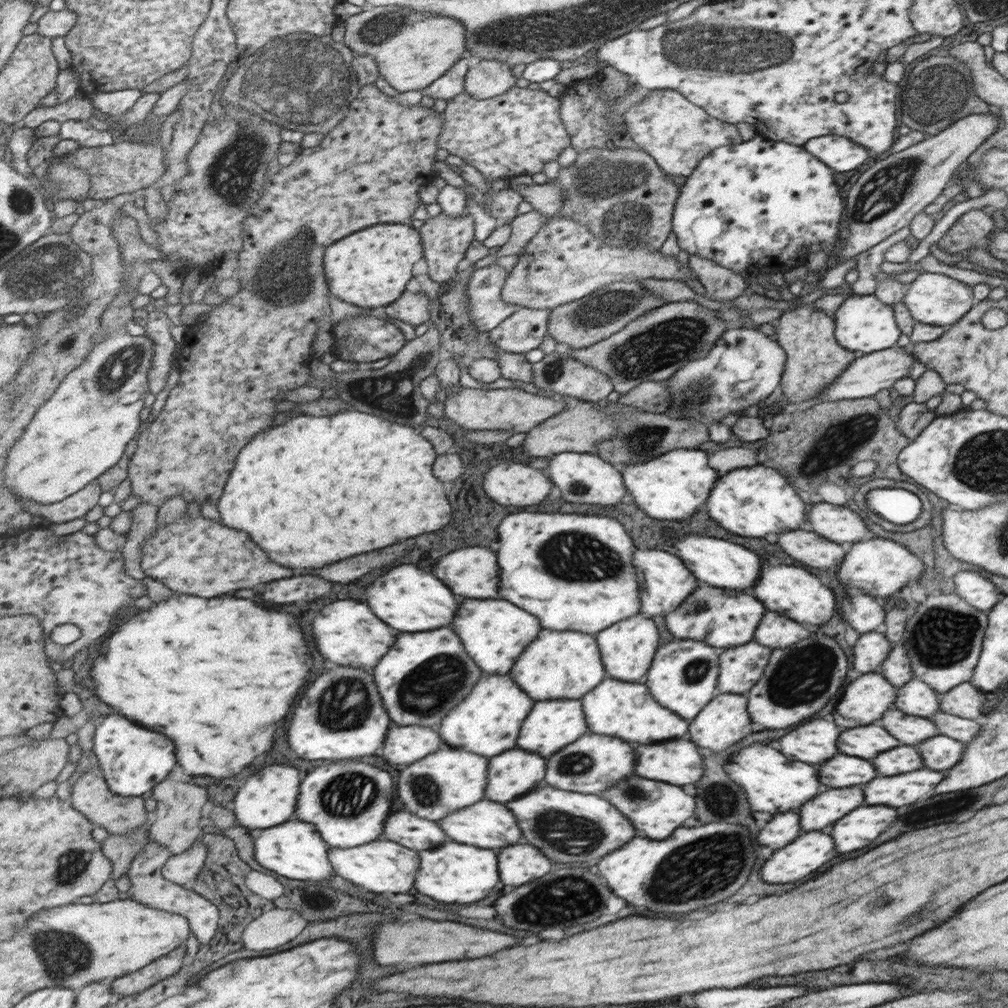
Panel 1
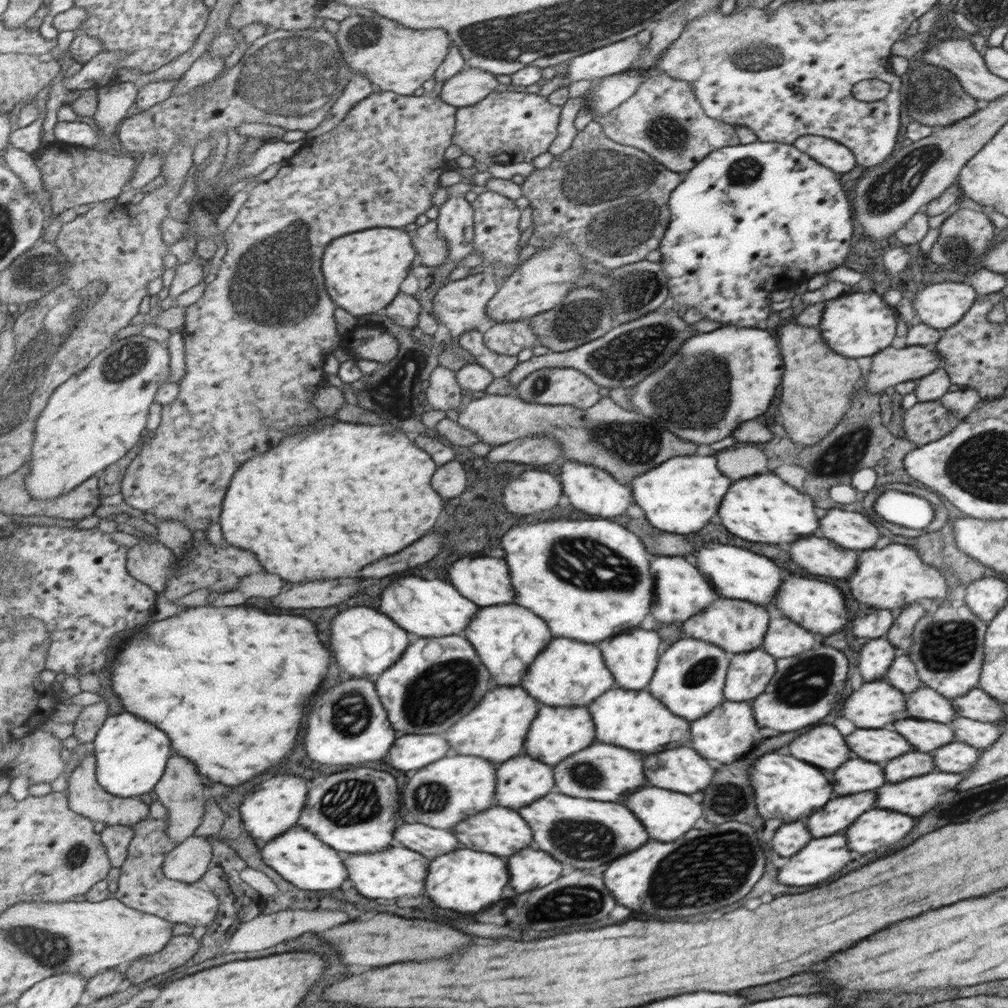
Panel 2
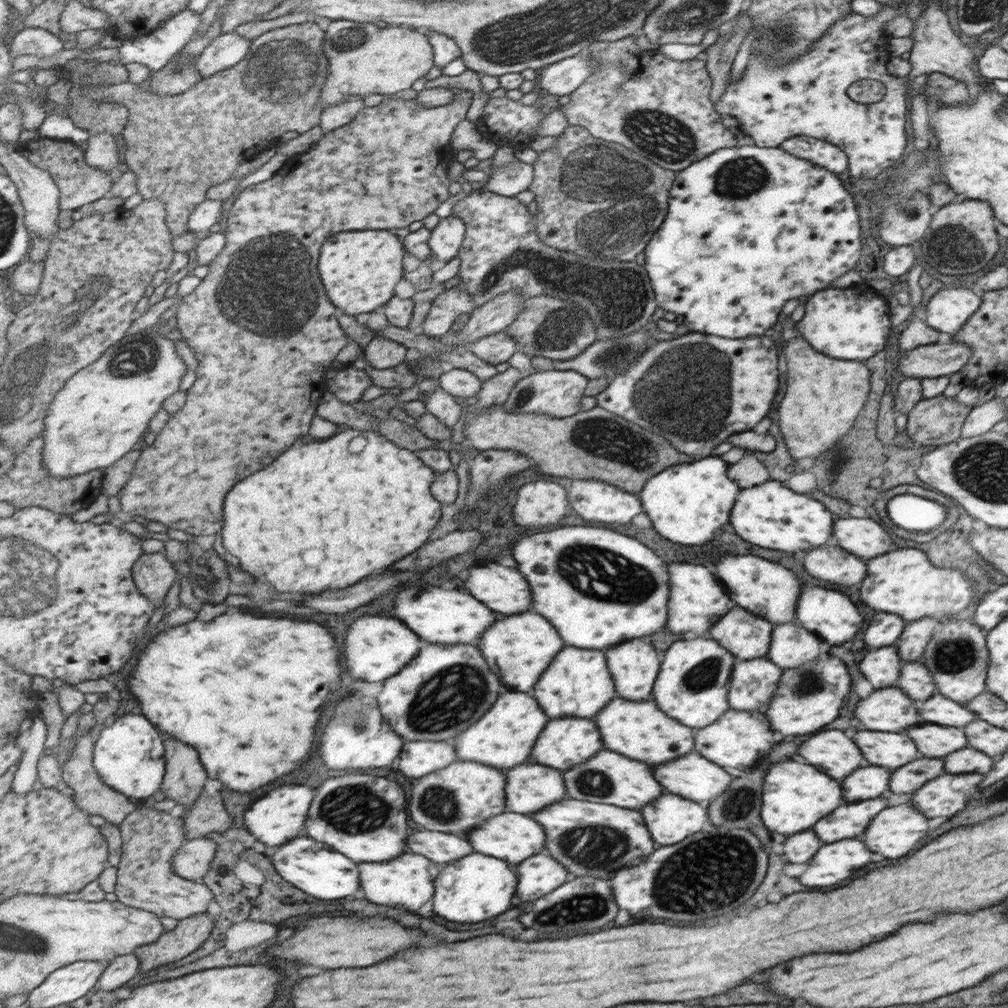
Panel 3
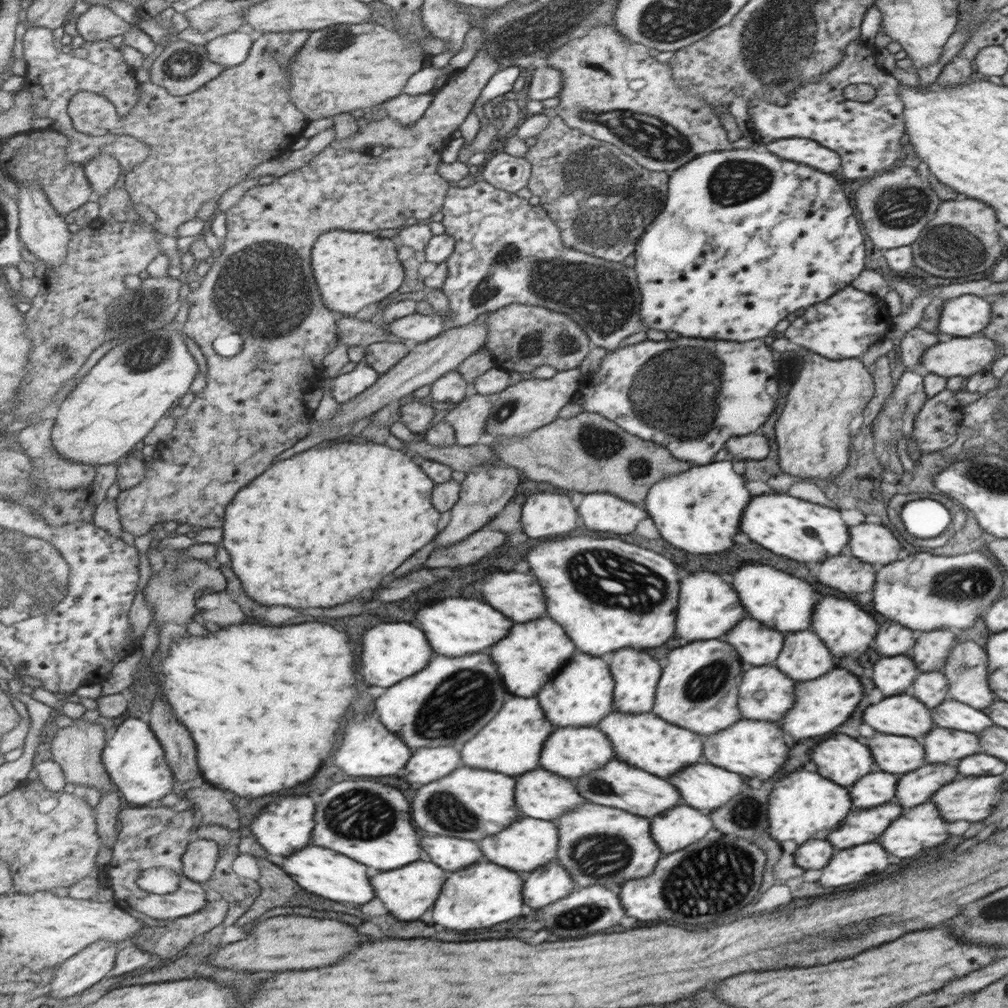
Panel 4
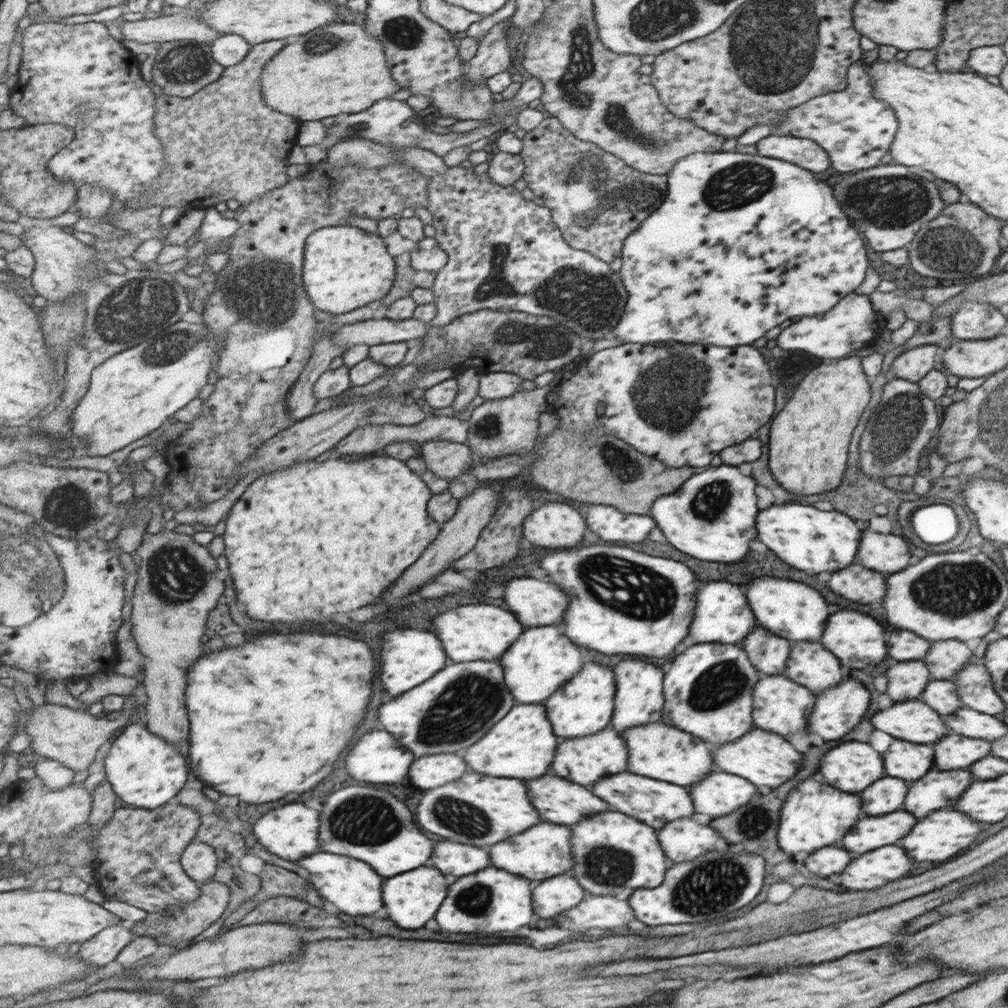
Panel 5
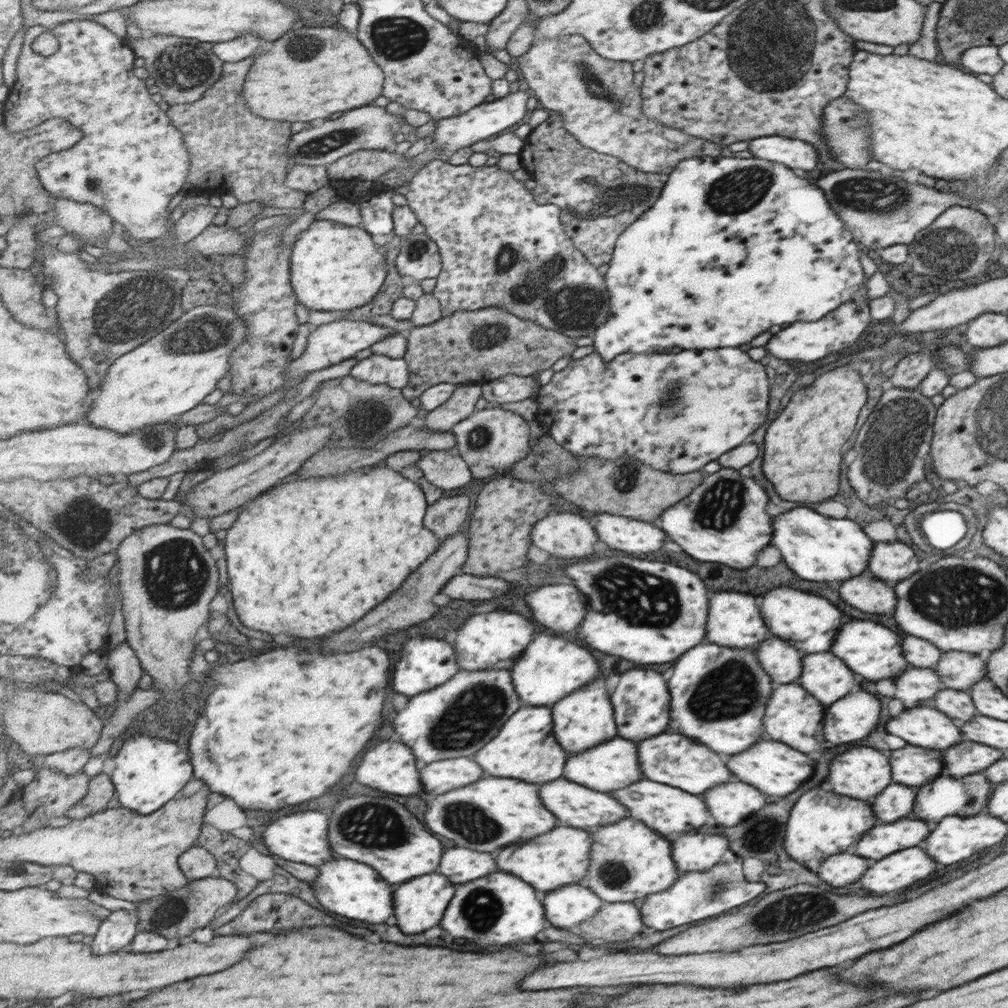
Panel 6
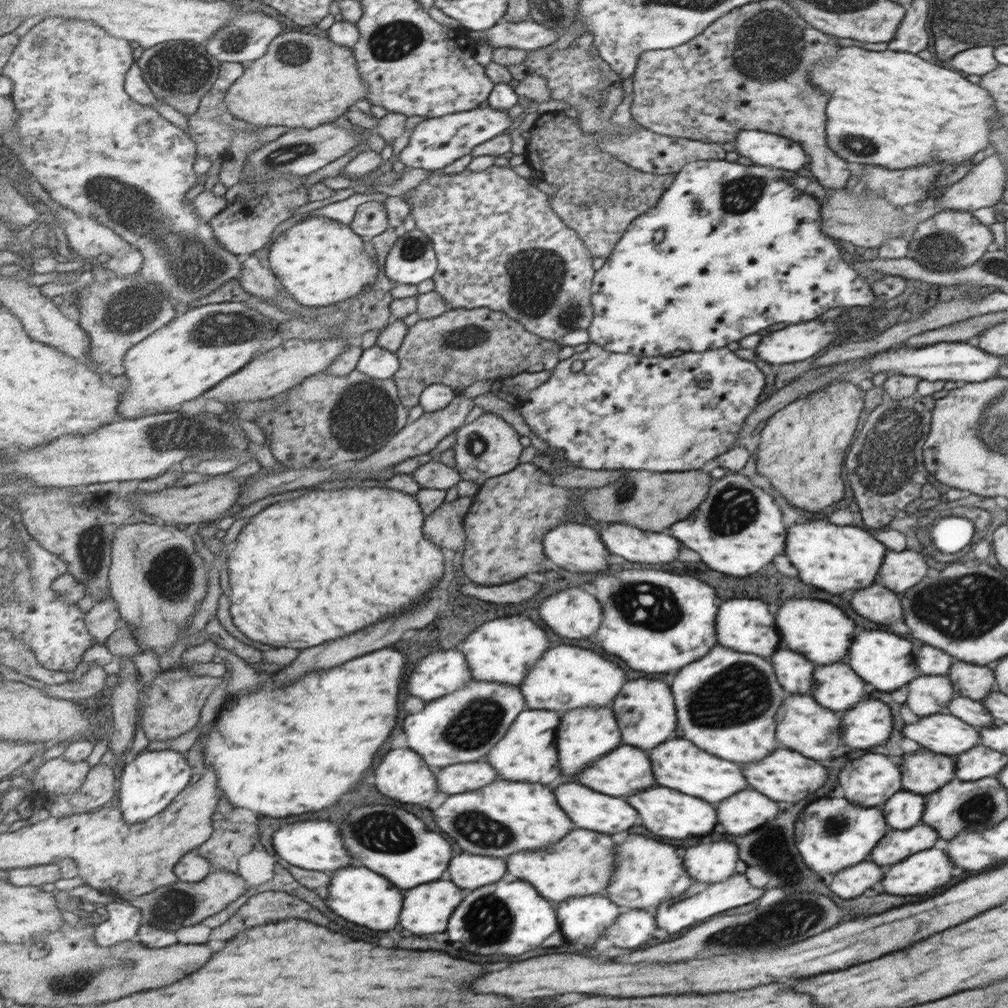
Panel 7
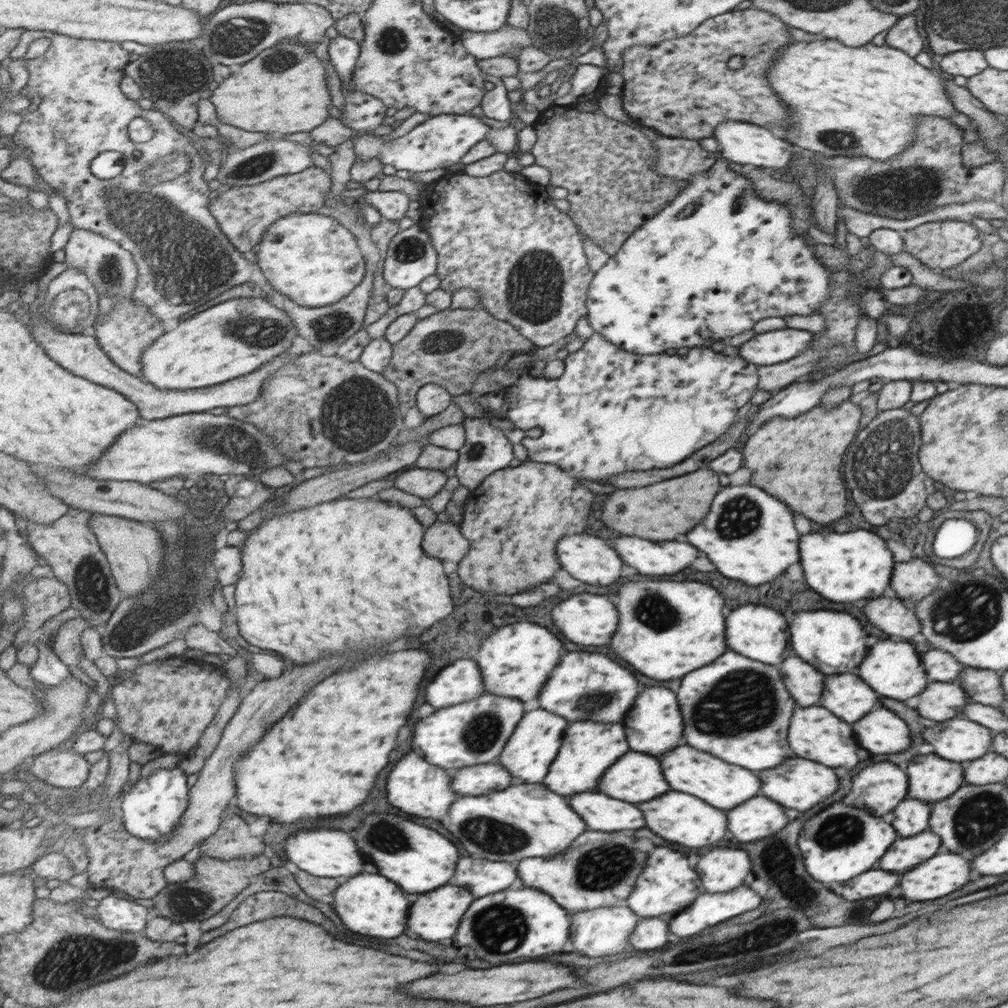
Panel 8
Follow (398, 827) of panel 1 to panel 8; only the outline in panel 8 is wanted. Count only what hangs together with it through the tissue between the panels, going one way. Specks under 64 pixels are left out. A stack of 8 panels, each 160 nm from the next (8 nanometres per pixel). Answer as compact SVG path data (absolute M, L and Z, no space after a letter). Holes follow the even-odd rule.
M463 858L459 862L459 876L455 876L455 884L469 888L477 898L501 892L509 887L514 887L515 882L520 882L517 864L510 862L495 862L492 860L475 860L475 858Z

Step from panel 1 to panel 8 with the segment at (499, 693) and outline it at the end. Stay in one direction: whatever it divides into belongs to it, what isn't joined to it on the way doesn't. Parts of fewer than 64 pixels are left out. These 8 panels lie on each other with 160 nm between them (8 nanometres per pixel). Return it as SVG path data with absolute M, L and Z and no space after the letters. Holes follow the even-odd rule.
M543 708L529 712L523 718L523 724L519 724L519 728L515 730L515 736L511 736L511 744L507 744L507 752L503 752L501 764L515 778L523 778L523 780L529 780L533 783L543 782L553 760L559 754L567 726L569 726L567 718L559 716L559 713L553 714L553 712L547 712Z

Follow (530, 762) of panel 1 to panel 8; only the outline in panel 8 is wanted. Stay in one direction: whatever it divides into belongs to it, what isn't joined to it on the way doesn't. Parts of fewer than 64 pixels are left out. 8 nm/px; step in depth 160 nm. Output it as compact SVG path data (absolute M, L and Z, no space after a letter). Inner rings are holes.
M583 792L571 798L571 806L575 812L579 812L579 816L583 816L583 820L587 820L587 824L591 824L591 830L597 832L643 828L643 816L639 808L605 794Z

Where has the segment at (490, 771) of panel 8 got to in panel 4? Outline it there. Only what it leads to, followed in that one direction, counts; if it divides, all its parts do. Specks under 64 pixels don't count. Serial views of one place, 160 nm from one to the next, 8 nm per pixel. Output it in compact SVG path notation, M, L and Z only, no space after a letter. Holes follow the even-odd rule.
M453 746L421 748L407 764L407 778L411 784L431 784L449 776L463 766L462 752Z

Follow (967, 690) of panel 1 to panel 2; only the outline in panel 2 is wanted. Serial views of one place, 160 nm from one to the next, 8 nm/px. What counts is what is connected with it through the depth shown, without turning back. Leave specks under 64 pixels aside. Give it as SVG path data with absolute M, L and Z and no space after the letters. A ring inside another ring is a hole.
M972 688L951 701L956 714L963 718L993 723L999 723L1005 718L1001 711L1001 702L995 701L982 689Z

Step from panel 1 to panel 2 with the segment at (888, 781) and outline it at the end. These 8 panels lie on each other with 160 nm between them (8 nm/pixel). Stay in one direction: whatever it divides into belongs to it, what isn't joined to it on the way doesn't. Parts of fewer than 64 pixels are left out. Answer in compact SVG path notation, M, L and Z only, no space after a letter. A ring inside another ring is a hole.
M929 772L927 776L903 780L903 784L883 784L883 788L879 788L879 808L907 812L909 816L923 816L937 806L939 796L953 790L961 778L961 774Z

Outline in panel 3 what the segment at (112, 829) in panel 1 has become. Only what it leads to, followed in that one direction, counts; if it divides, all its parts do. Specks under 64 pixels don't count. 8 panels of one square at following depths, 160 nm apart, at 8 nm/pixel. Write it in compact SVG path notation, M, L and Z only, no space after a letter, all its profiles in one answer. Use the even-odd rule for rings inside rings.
M87 731L76 735L76 741L69 758L63 763L64 782L70 786L81 799L79 807L83 810L103 817L107 822L120 825L129 814L135 811L135 804L129 802L129 797L117 789L111 788L99 776L94 765L96 741Z

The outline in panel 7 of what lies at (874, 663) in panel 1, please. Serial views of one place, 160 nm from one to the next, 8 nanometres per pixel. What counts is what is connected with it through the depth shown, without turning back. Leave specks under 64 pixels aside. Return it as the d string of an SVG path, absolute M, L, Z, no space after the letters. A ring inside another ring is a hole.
M919 676L907 692L907 706L917 716L929 716L945 710L947 703L956 696L955 688L945 676Z

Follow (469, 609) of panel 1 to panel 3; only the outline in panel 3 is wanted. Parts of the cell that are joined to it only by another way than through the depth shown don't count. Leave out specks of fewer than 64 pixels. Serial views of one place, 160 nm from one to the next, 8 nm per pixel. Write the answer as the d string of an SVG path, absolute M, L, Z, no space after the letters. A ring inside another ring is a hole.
M525 612L519 616L507 616L501 618L495 628L487 634L487 640L483 638L481 650L487 656L487 662L499 676L503 676L503 684L509 688L515 688L519 692L529 692L539 682L541 674L550 667L555 656L565 648L565 640L558 628L555 628L545 616Z

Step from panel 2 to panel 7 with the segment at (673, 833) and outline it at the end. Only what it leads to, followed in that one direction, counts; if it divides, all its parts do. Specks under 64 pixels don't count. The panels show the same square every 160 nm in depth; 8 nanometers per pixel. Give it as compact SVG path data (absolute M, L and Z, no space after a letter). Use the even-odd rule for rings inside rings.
M729 842L695 844L683 852L684 868L699 882L721 882L735 873L737 846Z

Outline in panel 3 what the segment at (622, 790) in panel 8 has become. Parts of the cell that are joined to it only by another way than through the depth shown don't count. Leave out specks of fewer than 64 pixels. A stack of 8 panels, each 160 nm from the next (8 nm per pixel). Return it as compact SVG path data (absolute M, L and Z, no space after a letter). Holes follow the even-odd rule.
M559 718L551 720L547 726L547 732L539 738L539 744L535 744L535 760L539 764L557 768L557 770L569 770L577 764L583 764L587 758L601 750L603 742L599 740L598 727L592 719L587 718Z

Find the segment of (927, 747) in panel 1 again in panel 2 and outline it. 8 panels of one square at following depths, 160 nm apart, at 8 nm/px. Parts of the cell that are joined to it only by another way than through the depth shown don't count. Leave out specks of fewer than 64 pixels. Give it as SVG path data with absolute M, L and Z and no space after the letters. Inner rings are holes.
M955 742L947 744L947 748L939 748L939 752L935 752L933 756L935 764L939 764L939 772L963 772L973 768L979 752L967 744Z

